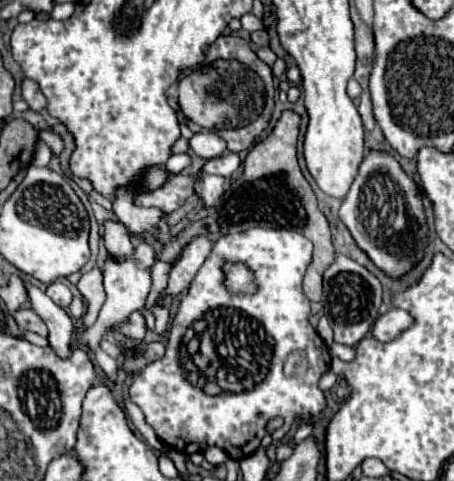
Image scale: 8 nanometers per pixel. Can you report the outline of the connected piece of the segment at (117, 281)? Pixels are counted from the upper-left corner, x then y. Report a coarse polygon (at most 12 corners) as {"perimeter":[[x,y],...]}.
{"perimeter":[[137,240],[129,258],[107,256],[107,300],[73,344],[99,350],[113,324],[145,306],[155,250]]}

